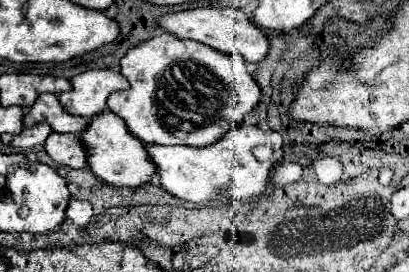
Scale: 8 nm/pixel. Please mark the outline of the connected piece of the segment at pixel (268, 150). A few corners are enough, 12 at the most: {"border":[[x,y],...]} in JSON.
{"border":[[241,123],[207,147],[145,145],[161,189],[207,203],[261,195],[277,131]]}

